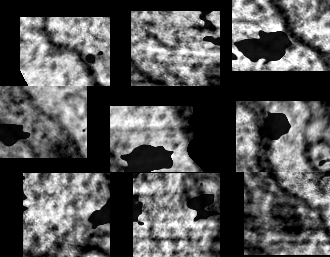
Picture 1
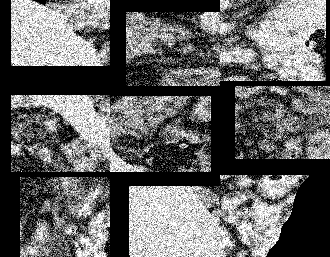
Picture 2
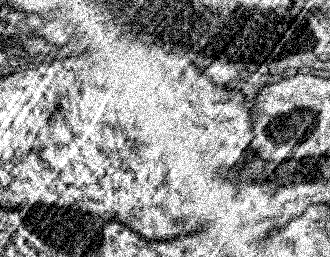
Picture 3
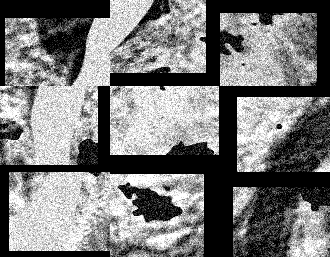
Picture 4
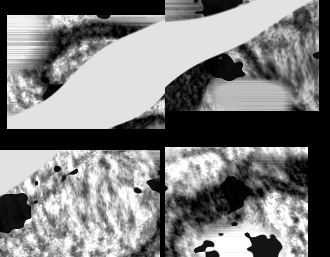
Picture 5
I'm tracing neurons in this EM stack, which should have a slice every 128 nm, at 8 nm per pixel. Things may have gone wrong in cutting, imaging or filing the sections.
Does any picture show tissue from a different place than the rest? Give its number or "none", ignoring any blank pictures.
2

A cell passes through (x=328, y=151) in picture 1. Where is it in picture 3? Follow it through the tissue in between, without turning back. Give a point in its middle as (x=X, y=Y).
(x=327, y=51)

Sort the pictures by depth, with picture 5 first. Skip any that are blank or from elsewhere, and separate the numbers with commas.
5, 4, 3, 1

